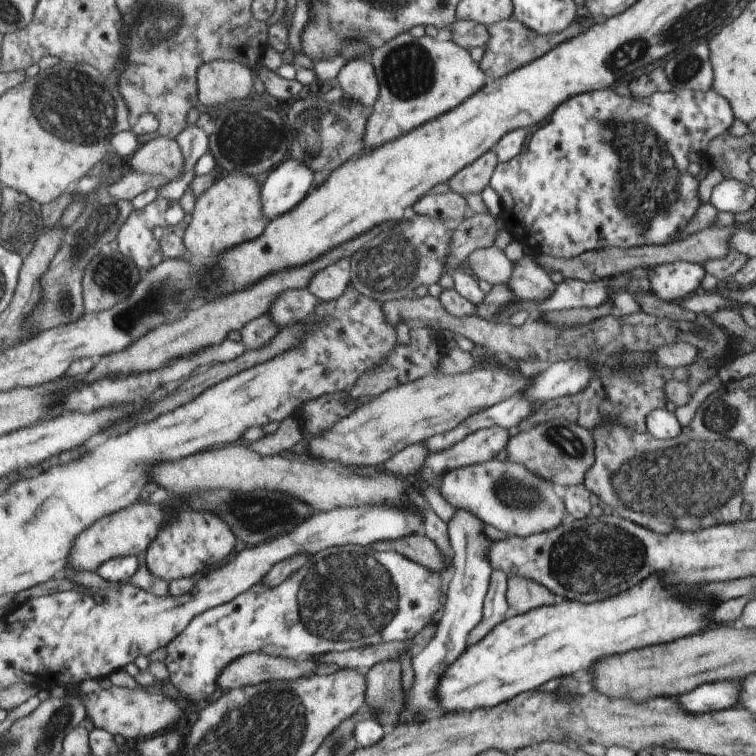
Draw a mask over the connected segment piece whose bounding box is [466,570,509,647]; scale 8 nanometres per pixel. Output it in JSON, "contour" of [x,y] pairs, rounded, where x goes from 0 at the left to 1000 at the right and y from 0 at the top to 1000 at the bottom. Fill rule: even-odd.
{"contour":[[[652,754],[639,798],[640,820],[619,839],[618,856],[635,849],[653,828],[659,828],[661,823],[669,819],[669,810],[672,810],[673,803],[669,788],[671,765],[664,754]]]}

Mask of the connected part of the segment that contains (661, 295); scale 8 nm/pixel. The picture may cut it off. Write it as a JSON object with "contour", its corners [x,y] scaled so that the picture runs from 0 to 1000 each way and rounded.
{"contour":[[[897,345],[861,353],[857,370],[865,390],[877,399],[899,397],[915,389],[931,368],[931,354],[923,348]]]}

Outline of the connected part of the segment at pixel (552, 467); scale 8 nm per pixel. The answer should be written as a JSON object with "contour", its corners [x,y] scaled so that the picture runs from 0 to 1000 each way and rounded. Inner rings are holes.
{"contour":[[[730,554],[675,579],[671,586],[676,611],[693,614],[701,623],[741,643],[758,643],[772,639],[772,627],[787,615],[787,577],[775,565],[747,554]]]}

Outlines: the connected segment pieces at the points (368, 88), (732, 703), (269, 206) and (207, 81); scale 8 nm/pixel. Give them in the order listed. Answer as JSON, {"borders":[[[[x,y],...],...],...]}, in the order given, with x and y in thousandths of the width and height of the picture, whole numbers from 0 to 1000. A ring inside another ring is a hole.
{"borders":[[[[468,78],[447,98],[448,118],[463,131],[481,140],[495,140],[501,132],[503,110],[489,79]]],[[[944,902],[931,905],[926,913],[915,913],[915,918],[902,918],[897,929],[918,944],[950,942],[958,937],[974,935],[979,926],[979,905],[974,902]]],[[[381,210],[368,218],[354,230],[352,238],[345,237],[344,267],[347,267],[347,283],[358,292],[389,278],[411,255],[415,229],[402,214],[394,214],[394,212]]],[[[307,79],[271,83],[263,94],[265,139],[286,142],[304,132],[324,132],[336,114],[336,98]]]]}

